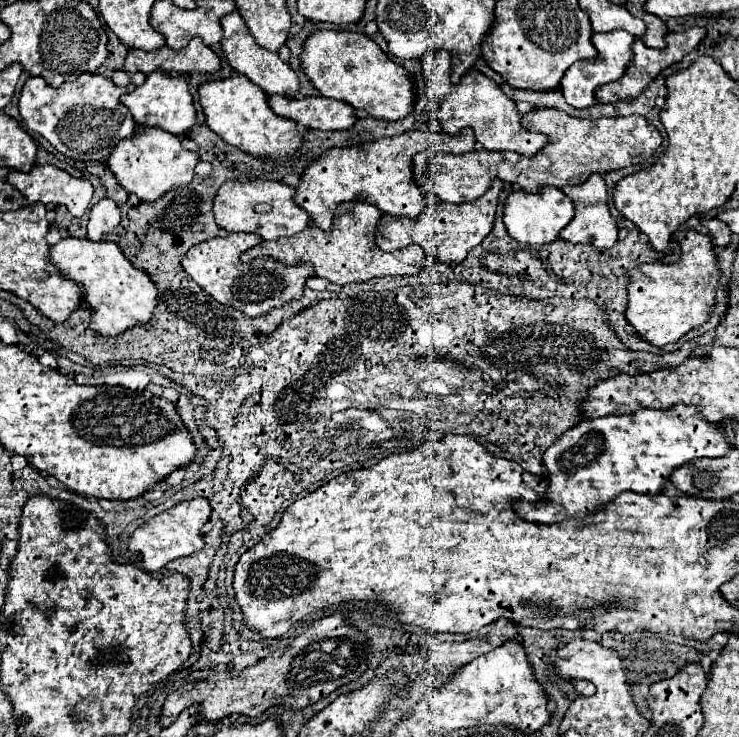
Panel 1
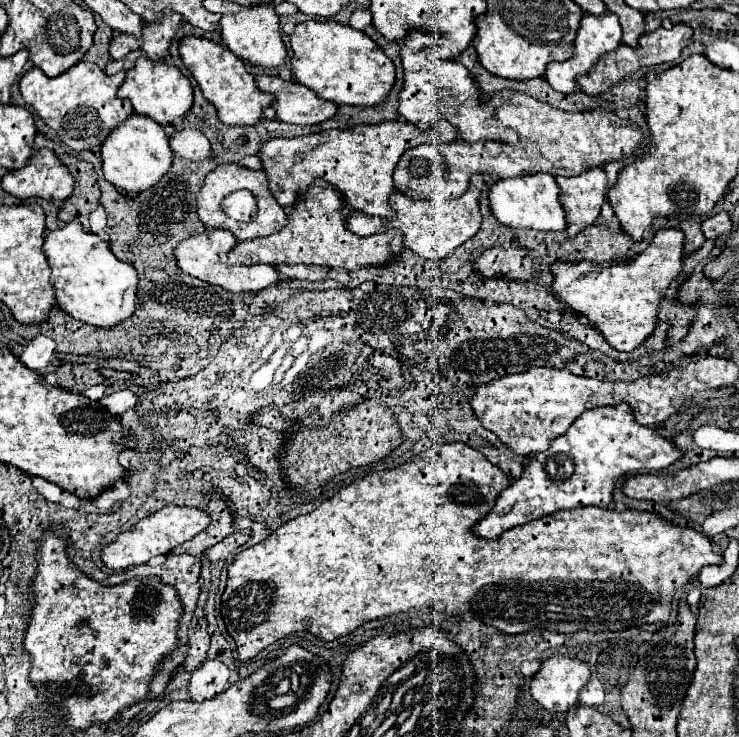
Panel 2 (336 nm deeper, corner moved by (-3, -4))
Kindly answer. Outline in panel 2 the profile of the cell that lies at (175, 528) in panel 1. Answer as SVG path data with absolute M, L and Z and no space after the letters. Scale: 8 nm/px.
M166 505L164 509L156 511L154 515L140 519L132 529L128 529L126 533L120 533L116 537L114 543L110 543L104 551L102 551L102 561L112 569L112 571L124 571L124 569L132 569L136 565L148 563L148 559L162 555L162 553L170 553L174 547L182 545L184 541L192 539L194 535L198 535L202 529L206 529L210 523L210 515L202 509L190 509L190 507L178 507L178 505Z

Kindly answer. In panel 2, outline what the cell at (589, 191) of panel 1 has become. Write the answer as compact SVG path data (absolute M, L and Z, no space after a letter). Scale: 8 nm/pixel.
M592 167L576 177L556 177L560 187L560 201L568 211L570 237L582 233L600 217L606 199L606 173L602 167Z

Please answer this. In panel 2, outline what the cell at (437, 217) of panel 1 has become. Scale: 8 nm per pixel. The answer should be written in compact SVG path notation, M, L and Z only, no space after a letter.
M472 175L472 181L468 185L468 191L464 191L458 199L412 199L403 193L394 193L390 197L390 205L396 211L394 217L372 217L358 211L352 211L346 219L348 231L368 237L376 235L388 229L398 229L404 235L404 247L412 249L416 255L424 259L446 259L456 247L460 247L464 241L468 241L472 235L480 229L480 209L478 209L478 197L482 193L484 179L482 175Z

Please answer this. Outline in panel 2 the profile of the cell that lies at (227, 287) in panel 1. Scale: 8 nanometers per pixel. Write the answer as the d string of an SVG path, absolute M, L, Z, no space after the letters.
M206 229L202 235L196 235L192 239L186 239L184 243L180 243L180 247L174 249L174 257L178 261L178 267L192 275L198 277L210 285L218 285L230 293L248 293L248 291L262 291L270 285L276 285L280 281L276 267L272 265L228 265L226 263L226 255L228 251L232 251L236 247L238 239L224 231L224 229Z

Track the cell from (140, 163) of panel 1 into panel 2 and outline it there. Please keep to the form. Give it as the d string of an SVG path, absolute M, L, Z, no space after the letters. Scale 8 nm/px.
M134 115L128 123L124 123L124 127L116 127L116 131L112 131L112 135L104 141L104 147L100 147L100 157L104 163L106 181L110 181L118 191L142 193L154 187L168 173L174 155L164 127L154 119Z

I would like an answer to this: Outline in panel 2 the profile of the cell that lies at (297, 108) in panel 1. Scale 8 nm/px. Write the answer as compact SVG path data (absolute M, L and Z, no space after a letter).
M258 75L256 83L262 91L276 97L274 109L278 119L284 123L316 125L332 119L338 111L336 103L316 97L312 89L300 85L298 81L282 81L280 77Z

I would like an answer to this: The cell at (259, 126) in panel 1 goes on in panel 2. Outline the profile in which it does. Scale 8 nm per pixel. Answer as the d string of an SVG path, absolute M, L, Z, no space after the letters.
M190 35L180 41L180 57L182 57L182 63L186 65L186 69L198 81L202 95L216 107L218 119L222 123L250 127L264 119L264 113L262 113L264 107L272 107L274 95L262 93L258 89L254 75L248 73L242 59L236 57L230 49L226 49L214 41Z

